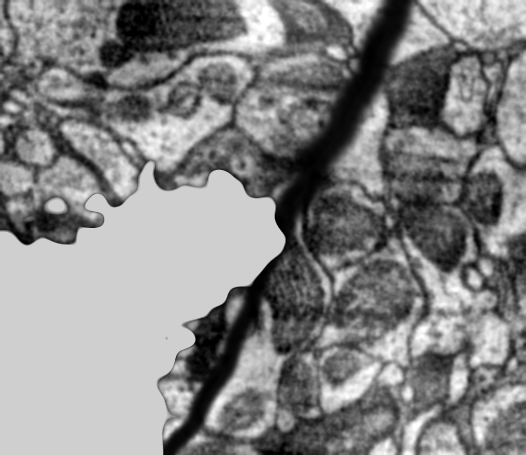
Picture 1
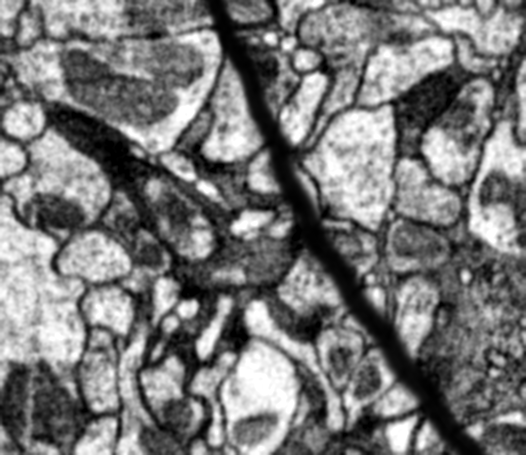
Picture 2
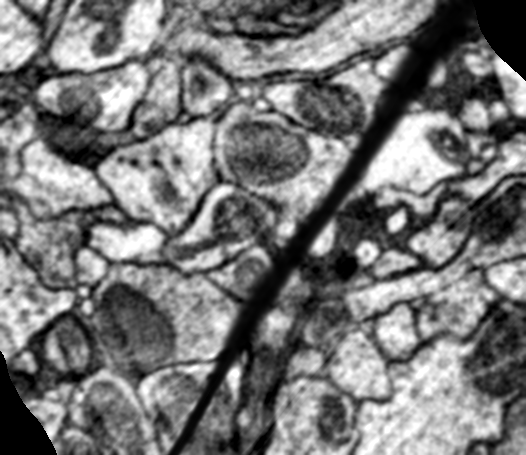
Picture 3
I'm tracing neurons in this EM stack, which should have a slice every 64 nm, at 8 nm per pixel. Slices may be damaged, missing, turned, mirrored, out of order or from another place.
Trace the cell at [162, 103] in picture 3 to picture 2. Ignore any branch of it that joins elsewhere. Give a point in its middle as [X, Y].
[417, 199]

